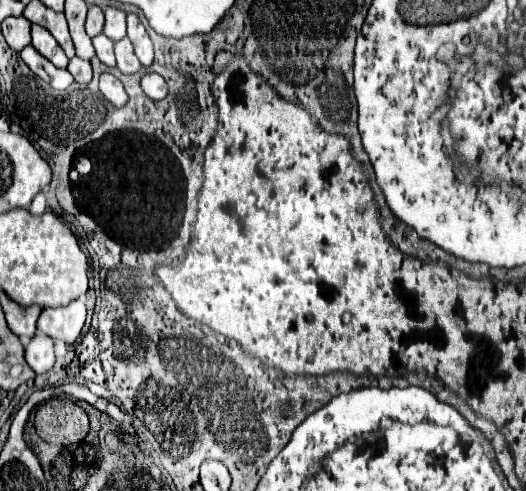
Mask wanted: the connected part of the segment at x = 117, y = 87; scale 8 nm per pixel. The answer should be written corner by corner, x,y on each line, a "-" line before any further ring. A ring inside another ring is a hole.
109,72
101,74
99,90
115,108
121,108
127,104
127,92
125,92
123,84
119,82
119,78
115,78
113,74
109,74

